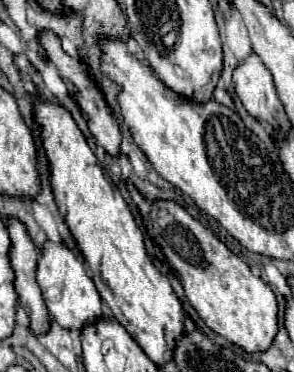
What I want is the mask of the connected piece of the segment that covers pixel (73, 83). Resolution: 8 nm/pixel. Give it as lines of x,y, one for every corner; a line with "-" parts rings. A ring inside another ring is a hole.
50,29
40,31
40,41
42,41
42,47
46,49
48,59
50,59
50,61
56,65
56,69
60,71
60,77
62,77
62,81
66,83
68,91
76,97
76,101
78,101
78,105
80,105
80,109
82,109
82,117
86,119
88,129
90,129
90,133
96,137
98,145
102,145
102,147
106,149
108,155
118,157
118,155
120,155
120,143
122,143
120,127
118,127
116,119
112,117
110,107
106,105
104,97
102,97
100,91
98,91
98,87
92,83
92,79
90,79
90,77
86,75
86,71
82,69
82,63
76,61
76,59
72,59
70,55
66,55
66,53
62,51
62,47
60,47
60,39
58,39
58,35
56,35
54,31
50,31

